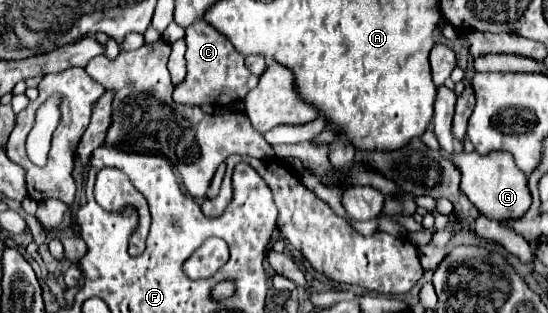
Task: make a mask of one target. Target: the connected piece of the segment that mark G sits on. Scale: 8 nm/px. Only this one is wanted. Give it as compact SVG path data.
M458 152L456 154L456 166L462 174L460 188L470 198L470 202L478 208L480 214L484 214L490 220L502 222L504 218L520 218L532 204L530 188L528 188L528 176L518 170L514 158L506 152L492 152L488 156L480 156L478 152Z

